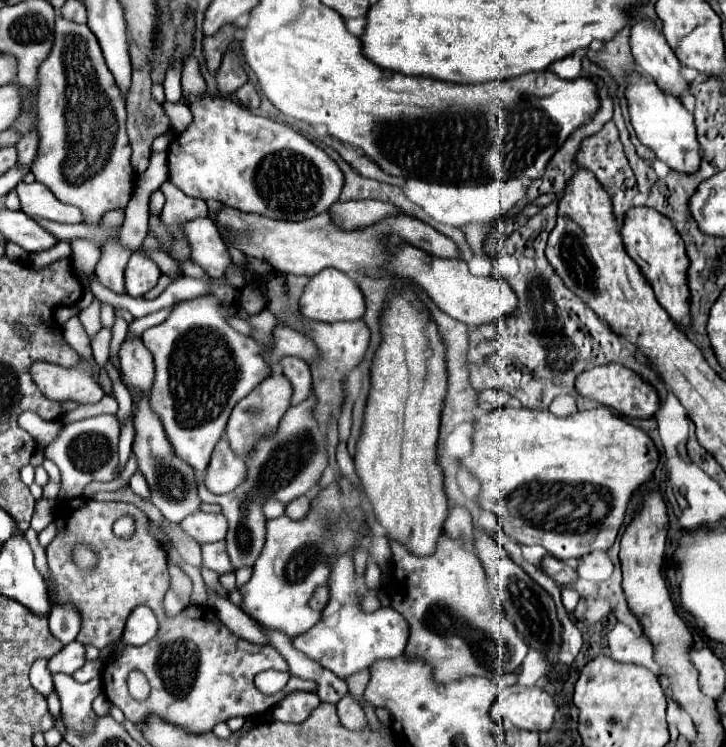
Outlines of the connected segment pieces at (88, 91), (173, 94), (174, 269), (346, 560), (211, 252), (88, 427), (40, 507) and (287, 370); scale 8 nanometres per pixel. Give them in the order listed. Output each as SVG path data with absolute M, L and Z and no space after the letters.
M57 15L55 43L49 57L41 63L37 71L37 81L39 149L31 165L31 173L39 183L47 185L59 201L79 207L85 215L85 223L99 223L107 211L127 205L135 187L135 179L133 167L129 163L129 137L125 131L125 97L121 95L121 91L117 91L117 83L107 69L97 37L89 31L85 23L69 23L67 19L61 19L61 15Z
M175 63L175 67L167 73L163 87L165 87L165 97L169 103L181 101L181 65L179 63Z
M137 249L137 251L141 251L141 253L145 253L147 257L151 257L151 259L155 259L157 261L157 265L161 267L161 271L165 273L165 275L169 275L171 277L171 281L175 281L175 279L179 279L183 273L181 273L181 269L179 269L179 263L175 263L169 255L163 255L161 251L151 251L151 253L147 253L147 251L143 251L143 249Z
M349 553L337 555L331 565L329 577L329 603L321 613L317 625L309 631L293 637L293 647L303 651L307 657L333 671L341 679L347 679L363 669L369 669L377 659L397 659L405 651L409 627L405 619L391 607L381 607L373 613L365 613L358 603L358 591L355 586L356 575L353 557Z
M195 219L185 225L185 235L193 249L193 261L207 269L209 277L223 277L231 257L213 221Z
M97 415L83 421L67 423L61 427L57 437L45 447L45 457L61 469L61 491L59 497L79 497L83 487L91 481L113 481L119 477L117 459L119 419L115 415Z
M39 499L37 505L35 505L35 513L33 513L31 527L33 527L37 533L41 533L51 521L53 521L53 501Z
M283 357L279 361L279 369L285 373L285 377L291 381L295 393L291 403L299 405L311 395L311 371L303 359L297 357Z

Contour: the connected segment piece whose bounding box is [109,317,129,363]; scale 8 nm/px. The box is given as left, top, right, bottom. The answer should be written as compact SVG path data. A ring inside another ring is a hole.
M115 317L113 337L111 337L111 353L109 353L109 359L111 359L113 363L115 363L115 359L119 359L119 357L117 357L117 351L119 351L121 343L123 343L123 339L125 339L127 331L129 331L129 325L127 325L121 317Z

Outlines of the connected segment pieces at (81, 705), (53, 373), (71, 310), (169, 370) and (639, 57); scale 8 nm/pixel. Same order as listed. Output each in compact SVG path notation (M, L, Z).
M53 675L53 685L61 699L61 713L65 727L73 731L89 731L95 723L91 703L101 693L101 679L91 679L89 683L77 683L69 675Z
M85 359L73 369L55 367L53 363L33 363L31 379L47 399L57 403L97 403L105 395L93 381L91 365Z
M73 305L73 307L57 307L55 309L55 321L59 323L59 325L63 325L69 317L73 317L73 315L77 315L79 313L79 307L77 305Z
M213 295L183 301L167 321L141 335L155 359L149 405L159 415L173 453L185 459L197 473L207 469L213 447L221 439L235 403L271 373L263 359L267 349L229 327L225 321L227 309Z
M641 19L631 25L631 53L637 67L653 77L663 91L679 97L681 91L689 87L689 83L679 77L681 63L663 33L655 29L655 21Z

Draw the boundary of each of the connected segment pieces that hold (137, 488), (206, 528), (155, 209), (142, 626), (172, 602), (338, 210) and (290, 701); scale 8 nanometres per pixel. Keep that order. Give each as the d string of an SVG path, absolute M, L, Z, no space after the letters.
M135 471L135 475L133 475L131 481L129 481L129 487L131 487L139 497L149 499L149 485L147 485L145 477L141 475L141 471Z
M197 511L193 515L189 515L183 523L181 523L183 531L187 535L191 535L197 543L207 543L207 541L221 541L225 539L227 533L227 519L225 515L215 515L215 513L203 513Z
M155 191L155 193L151 195L151 201L149 201L149 215L159 215L161 209L163 209L163 205L165 205L163 193L161 193L161 191Z
M135 607L127 619L121 643L125 645L145 645L157 635L157 619L149 607Z
M167 593L167 597L165 597L165 601L163 601L163 607L165 607L165 613L169 615L169 617L173 617L173 615L177 615L181 609L183 609L183 605L181 605L181 601L173 595L173 593Z
M337 201L329 209L329 213L335 219L335 223L341 223L343 229L355 229L377 223L387 215L397 215L399 209L383 201L347 201L347 203Z
M293 691L277 707L273 707L271 715L275 721L287 721L287 719L307 719L311 711L321 703L315 693L311 691Z

